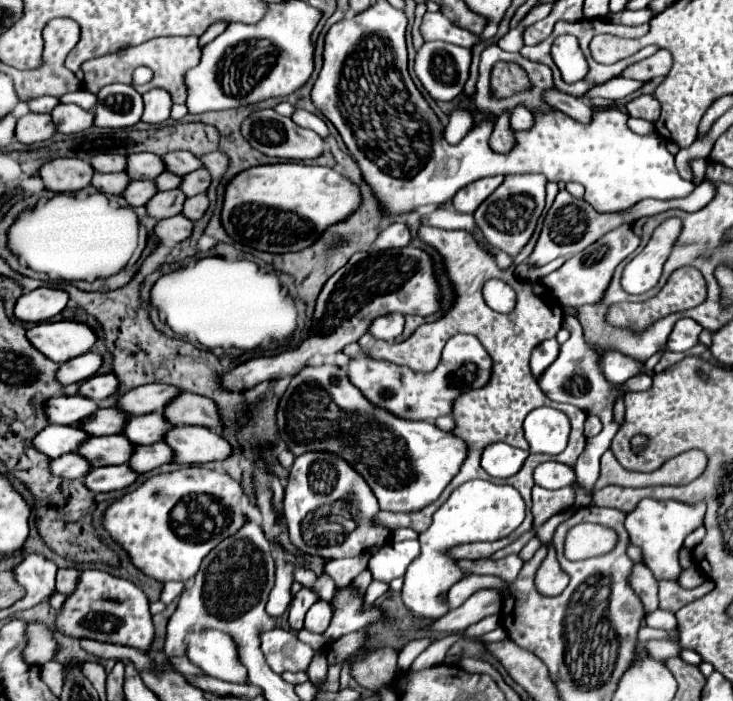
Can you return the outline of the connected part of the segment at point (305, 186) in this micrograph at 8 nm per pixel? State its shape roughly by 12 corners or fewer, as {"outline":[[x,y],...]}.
{"outline":[[260,165],[228,183],[236,243],[294,253],[360,203],[336,169]]}

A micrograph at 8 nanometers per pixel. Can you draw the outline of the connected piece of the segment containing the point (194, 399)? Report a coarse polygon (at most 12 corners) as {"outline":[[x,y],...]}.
{"outline":[[182,393],[166,405],[172,425],[204,425],[222,431],[216,403]]}

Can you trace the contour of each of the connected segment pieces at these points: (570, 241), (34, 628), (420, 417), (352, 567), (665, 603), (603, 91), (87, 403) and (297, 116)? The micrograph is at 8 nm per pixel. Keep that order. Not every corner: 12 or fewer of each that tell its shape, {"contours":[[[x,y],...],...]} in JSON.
{"contours":[[[708,179],[684,199],[646,199],[600,215],[560,189],[530,265],[574,257],[622,223],[668,209],[698,211],[716,193]],[[28,625],[26,663],[44,665],[58,653],[52,629]],[[474,335],[452,337],[418,373],[358,343],[348,379],[376,407],[410,421],[452,415],[458,395],[490,381]],[[369,554],[329,559],[325,571],[338,588],[367,568]],[[660,581],[660,609],[676,613],[696,599],[696,589]],[[616,77],[592,89],[588,99],[624,99],[638,91],[644,81]],[[82,395],[46,403],[52,423],[80,425],[98,403]],[[298,109],[292,121],[316,131],[324,139],[330,135],[326,123],[318,115]]]}

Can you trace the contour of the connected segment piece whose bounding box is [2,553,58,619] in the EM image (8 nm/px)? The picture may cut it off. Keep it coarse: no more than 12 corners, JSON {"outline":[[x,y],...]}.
{"outline":[[26,555],[14,569],[26,597],[2,611],[16,611],[46,601],[54,591],[56,563]]}

